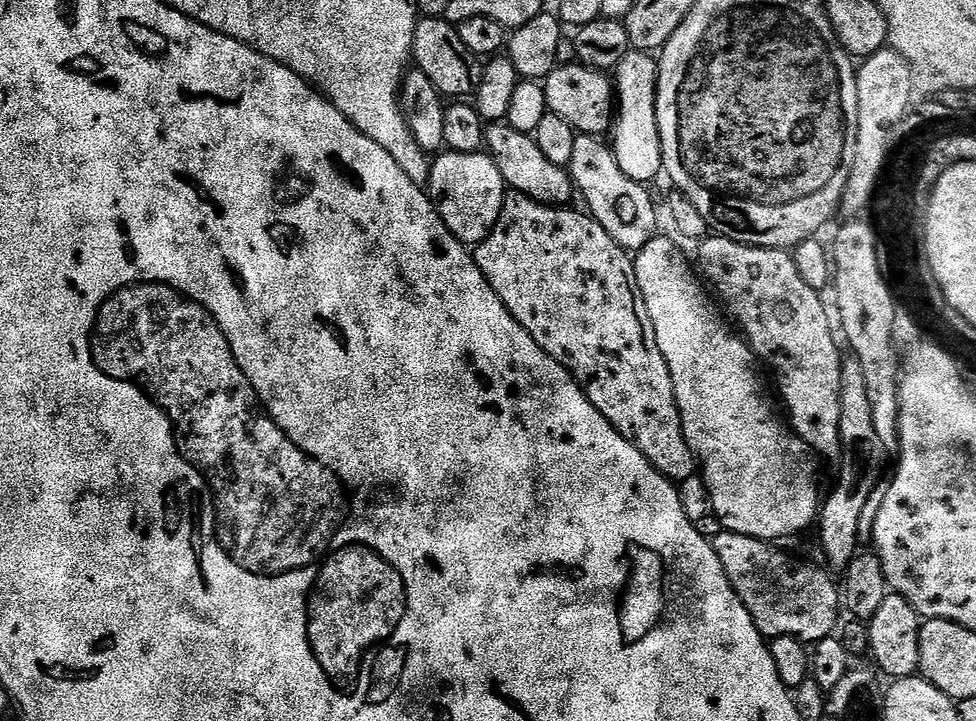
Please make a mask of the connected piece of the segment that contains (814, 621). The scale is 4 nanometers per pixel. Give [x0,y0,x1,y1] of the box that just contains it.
[711,530,842,642]

